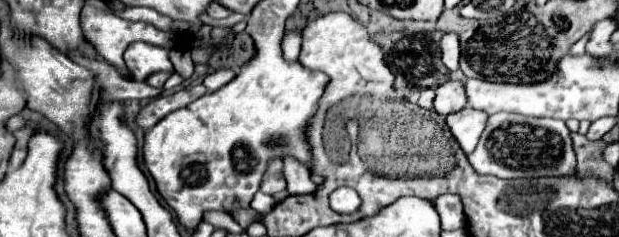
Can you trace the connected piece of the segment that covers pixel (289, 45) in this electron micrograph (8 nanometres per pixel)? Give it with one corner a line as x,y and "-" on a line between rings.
291,32
283,38
283,58
287,62
297,62
297,56
299,56
299,50
301,50
301,36
299,32

